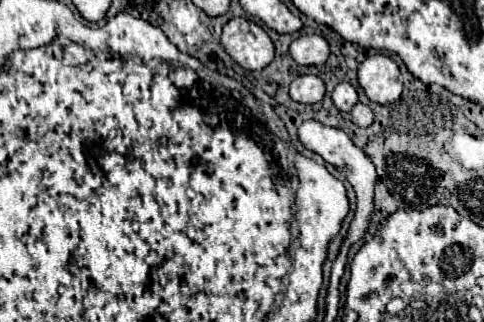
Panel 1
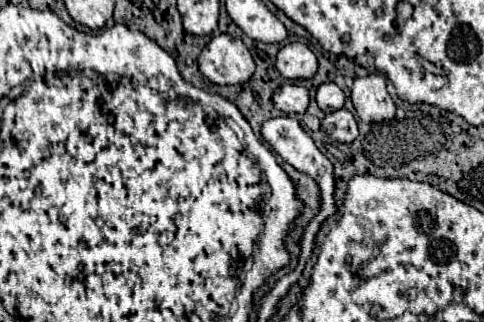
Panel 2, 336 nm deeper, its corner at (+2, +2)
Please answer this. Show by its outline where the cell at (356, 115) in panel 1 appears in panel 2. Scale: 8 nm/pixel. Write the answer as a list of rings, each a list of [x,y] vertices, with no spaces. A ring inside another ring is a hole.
[[[345,108],[327,114],[327,116],[323,118],[321,126],[323,126],[323,130],[325,130],[333,140],[345,142],[345,144],[353,142],[353,140],[357,138],[357,134],[359,134],[359,132],[357,132],[357,122],[355,122],[353,114],[347,112]]]

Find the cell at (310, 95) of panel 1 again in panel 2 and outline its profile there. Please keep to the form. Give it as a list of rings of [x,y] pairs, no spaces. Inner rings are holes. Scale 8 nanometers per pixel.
[[[283,84],[279,90],[273,94],[273,104],[277,110],[285,114],[305,114],[309,106],[309,92],[303,86],[297,84]]]

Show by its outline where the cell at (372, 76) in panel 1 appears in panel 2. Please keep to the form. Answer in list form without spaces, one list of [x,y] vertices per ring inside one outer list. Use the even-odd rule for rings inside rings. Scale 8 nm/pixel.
[[[381,74],[357,78],[351,86],[351,102],[357,116],[365,122],[383,122],[395,116],[395,104]]]

